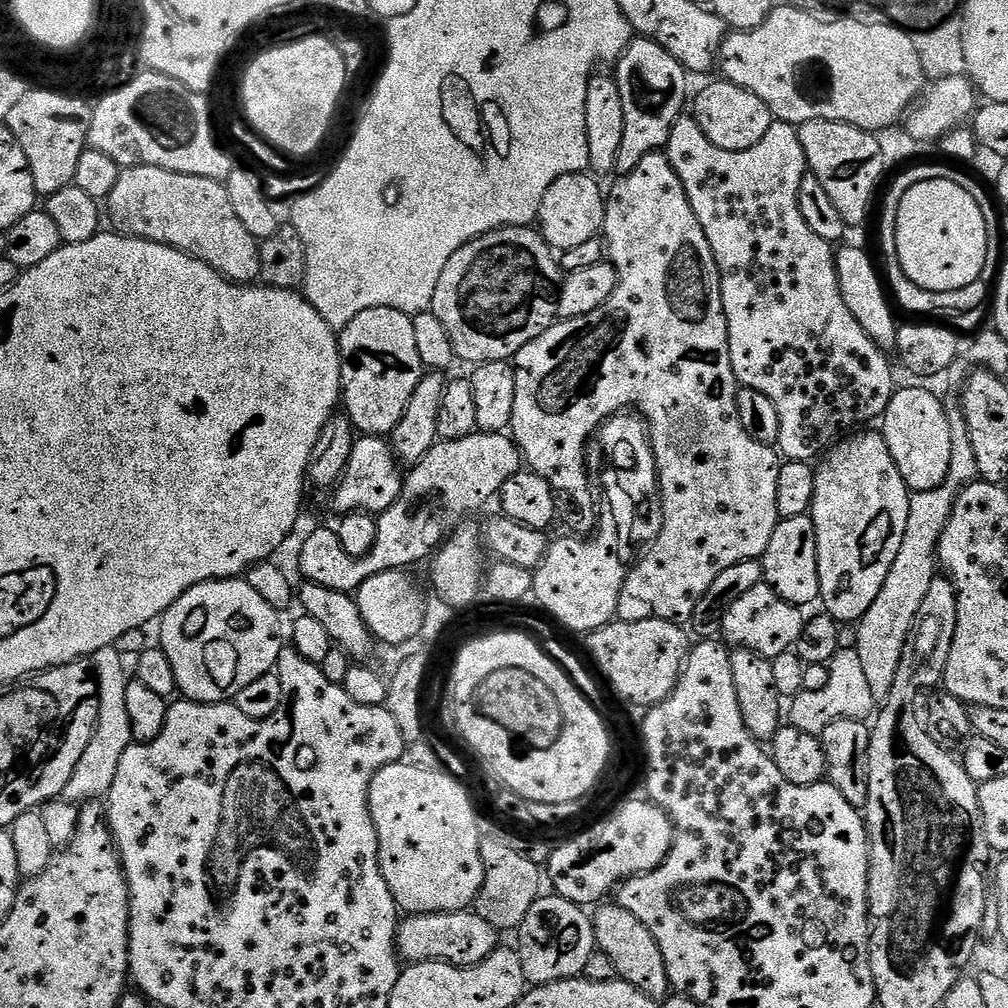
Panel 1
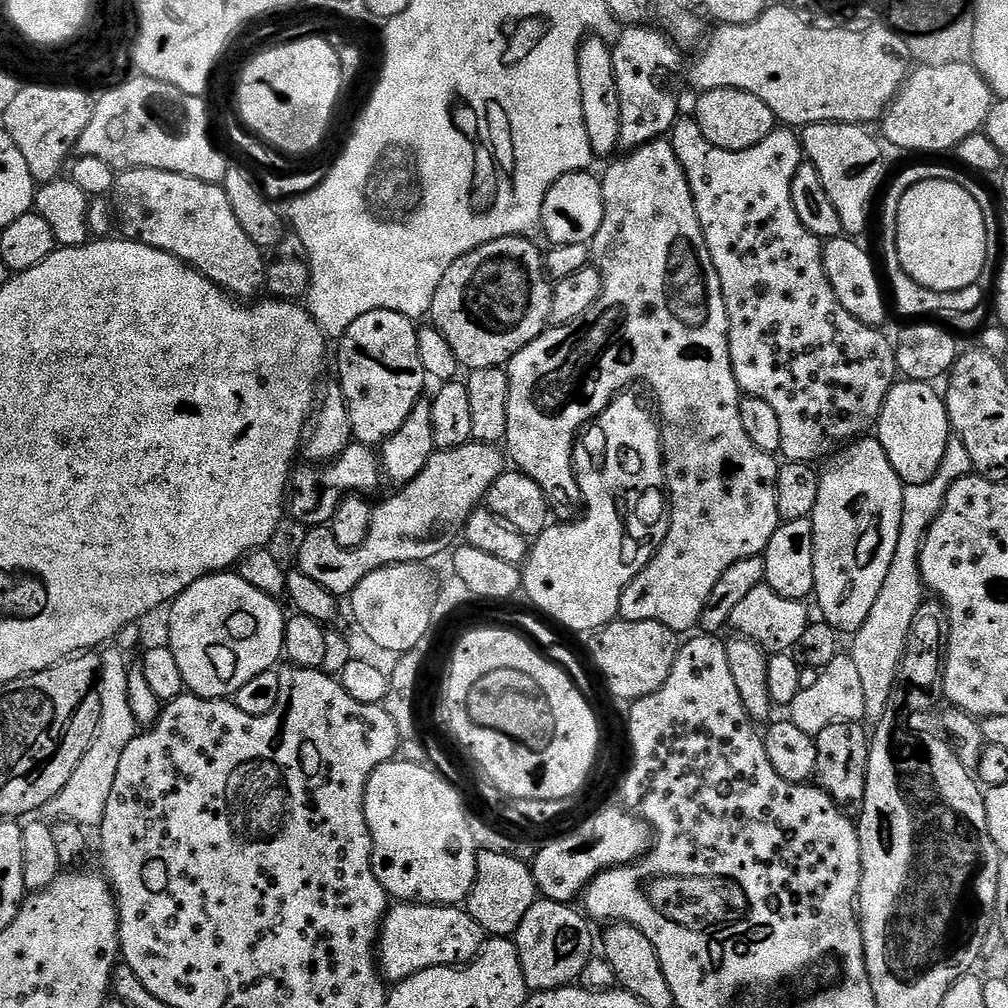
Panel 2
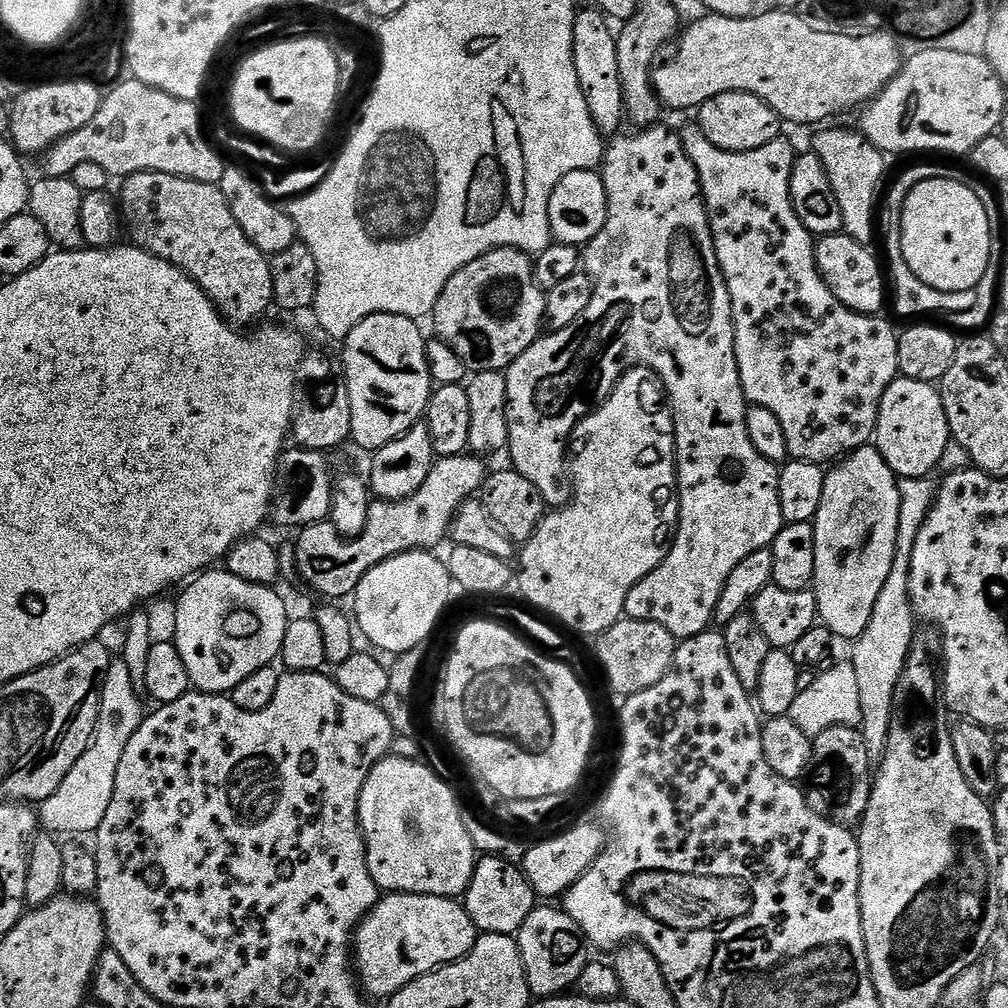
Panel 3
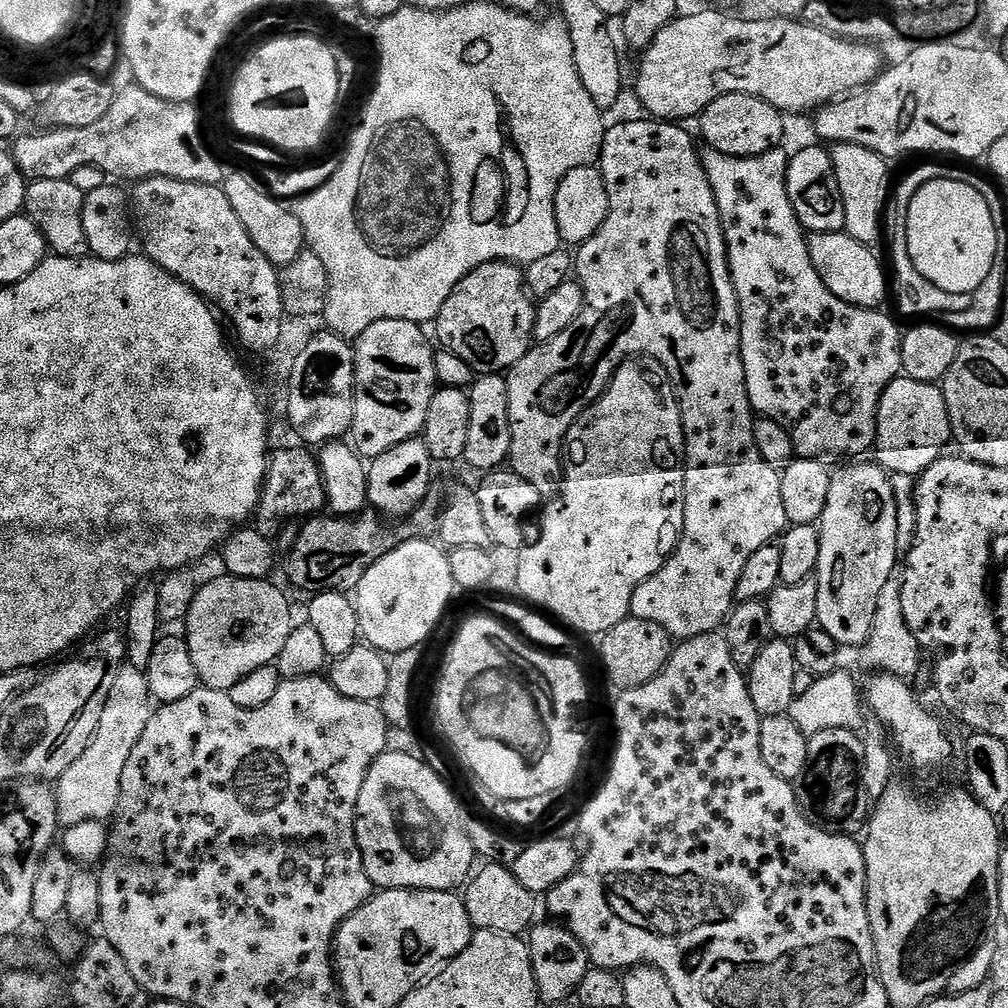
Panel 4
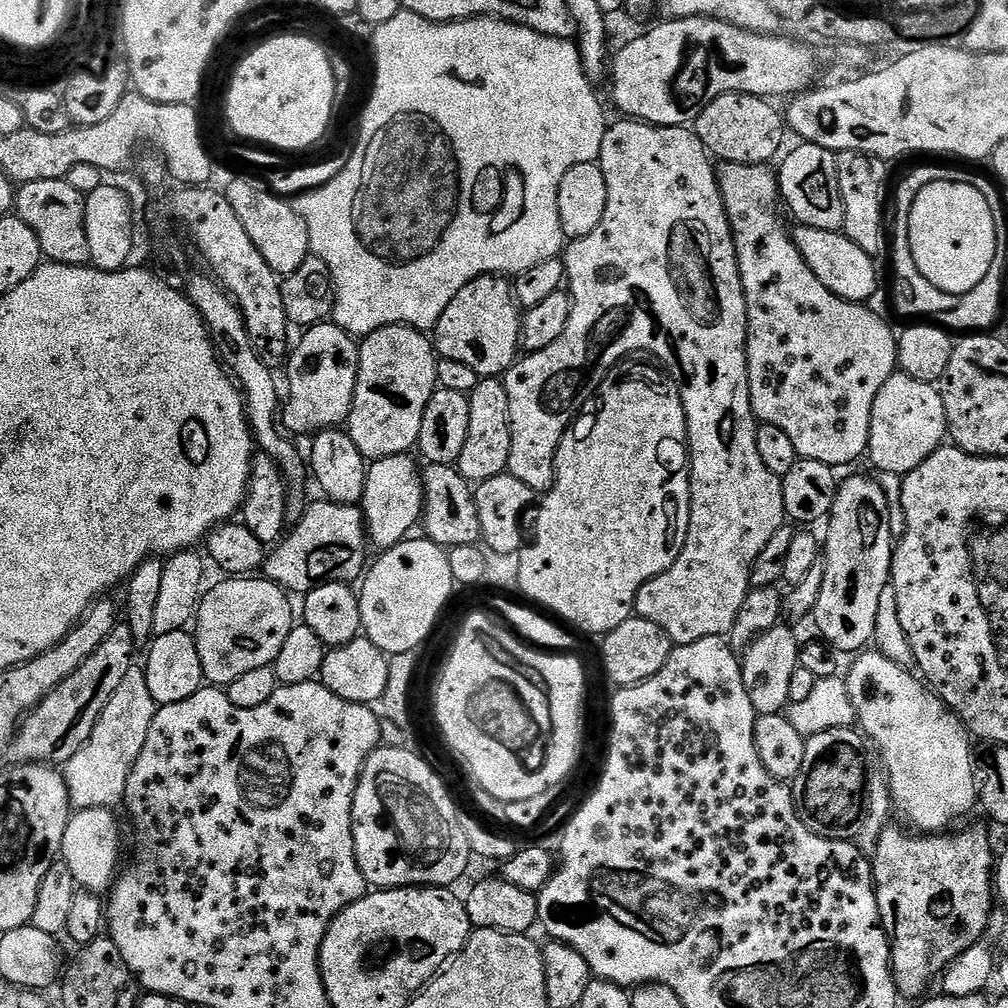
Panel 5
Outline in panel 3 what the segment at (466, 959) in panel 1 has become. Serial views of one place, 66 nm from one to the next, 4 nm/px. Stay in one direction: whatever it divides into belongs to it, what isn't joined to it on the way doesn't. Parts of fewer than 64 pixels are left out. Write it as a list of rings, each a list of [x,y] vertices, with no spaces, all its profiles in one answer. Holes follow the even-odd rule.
[[[405,892],[381,895],[354,933],[354,971],[358,983],[369,997],[387,1001],[402,986],[470,954],[477,935],[470,914],[459,899]]]

